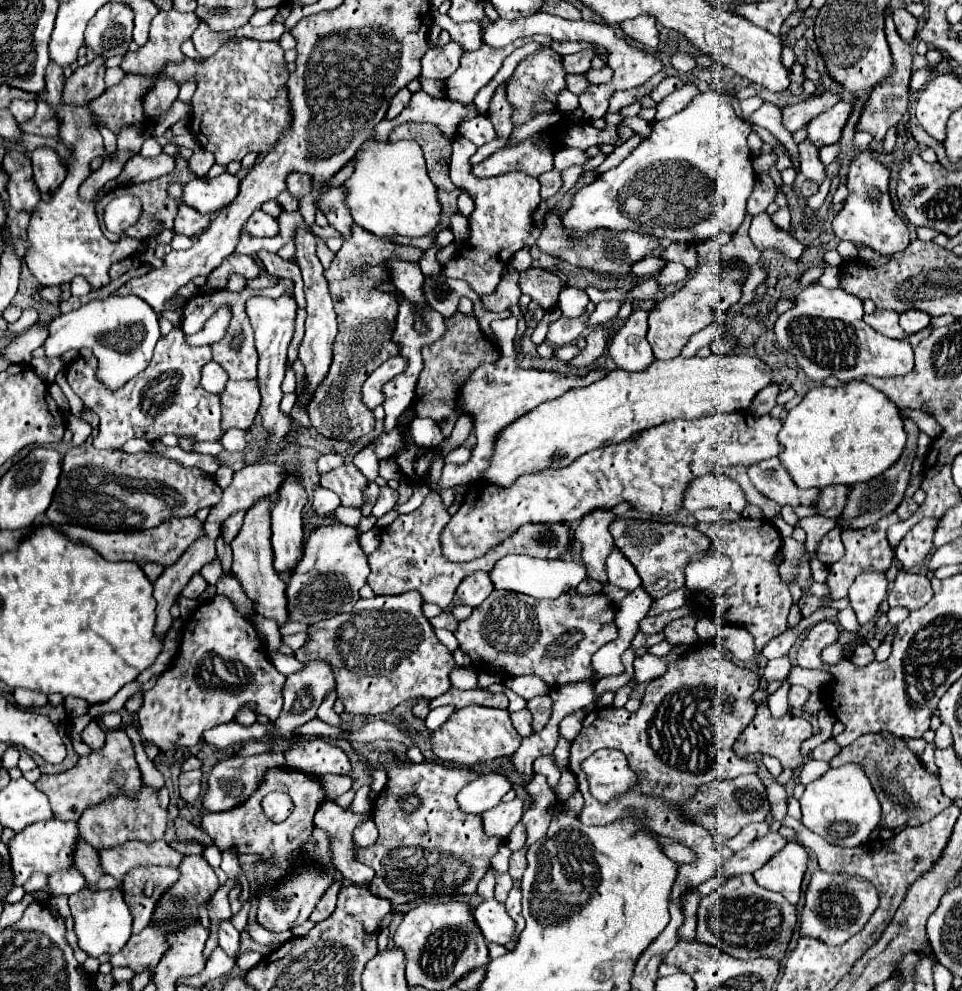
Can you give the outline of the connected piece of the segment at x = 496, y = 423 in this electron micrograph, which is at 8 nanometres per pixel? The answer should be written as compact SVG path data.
M510 316L506 320L494 320L490 326L498 338L502 358L494 364L484 364L484 366L476 368L476 372L472 372L472 376L464 384L464 388L462 388L464 398L460 400L464 412L470 412L474 418L474 432L478 436L478 444L472 450L470 462L462 464L462 466L456 466L456 464L444 466L442 478L438 482L440 488L474 484L480 478L480 472L484 472L484 468L488 468L488 464L492 462L492 448L496 446L496 436L508 424L512 424L512 420L532 412L532 408L540 406L544 400L560 398L564 392L568 392L572 388L584 388L588 384L594 384L596 380L602 380L608 374L606 368L590 370L584 376L578 376L572 372L562 374L562 372L554 372L554 370L538 370L538 368L522 370L516 366L516 352L512 350L512 334L516 334L516 318Z

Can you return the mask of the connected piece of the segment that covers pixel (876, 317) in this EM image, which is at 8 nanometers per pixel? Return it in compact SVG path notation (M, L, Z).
M876 310L874 314L864 316L864 320L866 320L874 330L878 330L880 334L884 334L884 336L888 336L888 338L900 338L900 340L902 340L902 338L906 338L906 334L904 334L904 330L900 328L898 318L900 318L900 314L894 312L894 310Z

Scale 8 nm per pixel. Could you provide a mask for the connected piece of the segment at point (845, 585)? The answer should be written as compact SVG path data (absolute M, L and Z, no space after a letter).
M890 512L884 520L878 520L878 524L872 524L870 528L862 528L862 530L842 530L842 542L846 546L846 554L842 560L838 560L836 564L830 566L830 576L826 580L828 588L830 588L830 596L832 600L840 600L848 596L848 588L852 586L852 582L856 580L856 576L860 572L886 572L890 568L890 562L894 558L892 548L886 540L886 530L890 524L896 524L900 518L896 512Z

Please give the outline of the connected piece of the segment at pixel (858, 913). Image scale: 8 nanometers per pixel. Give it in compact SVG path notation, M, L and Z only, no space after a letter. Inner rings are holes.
M814 872L810 886L806 890L806 906L800 918L800 934L824 940L824 944L840 946L856 932L862 930L866 920L876 912L880 904L876 888L862 878L854 878L848 874L826 874Z

